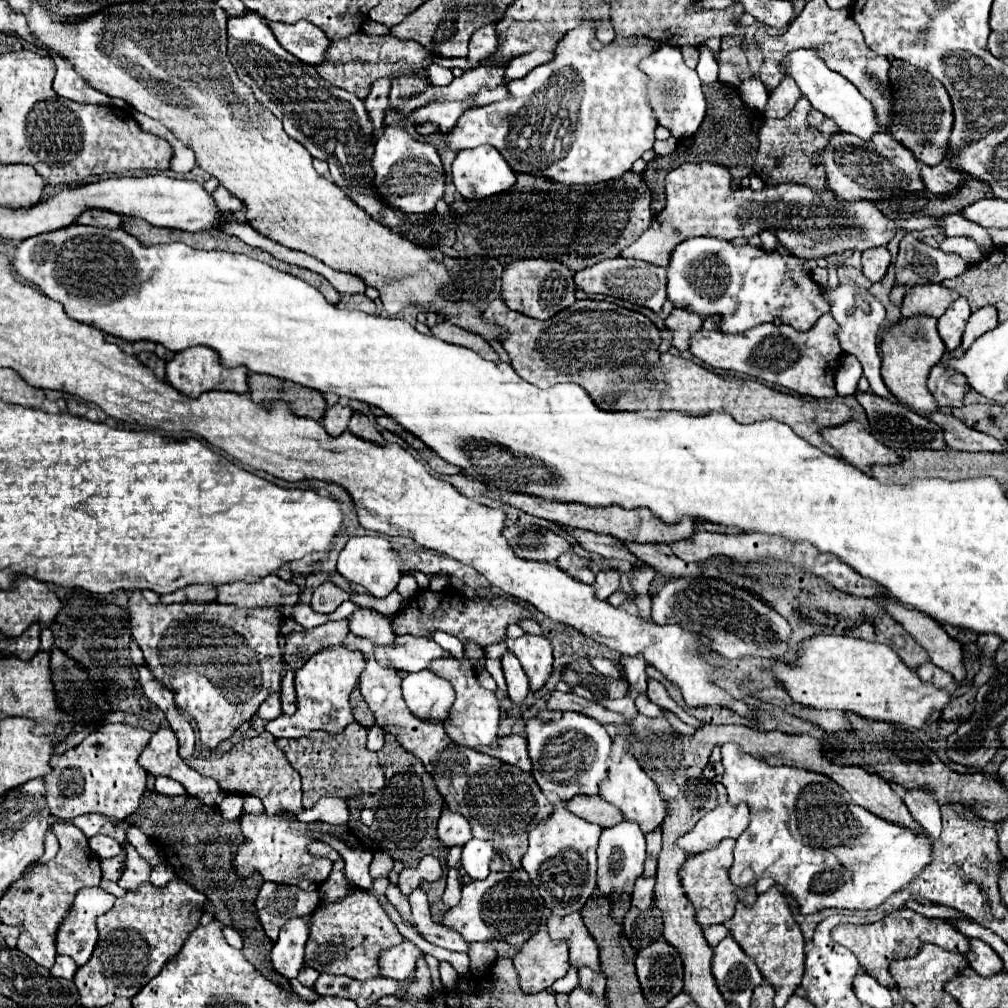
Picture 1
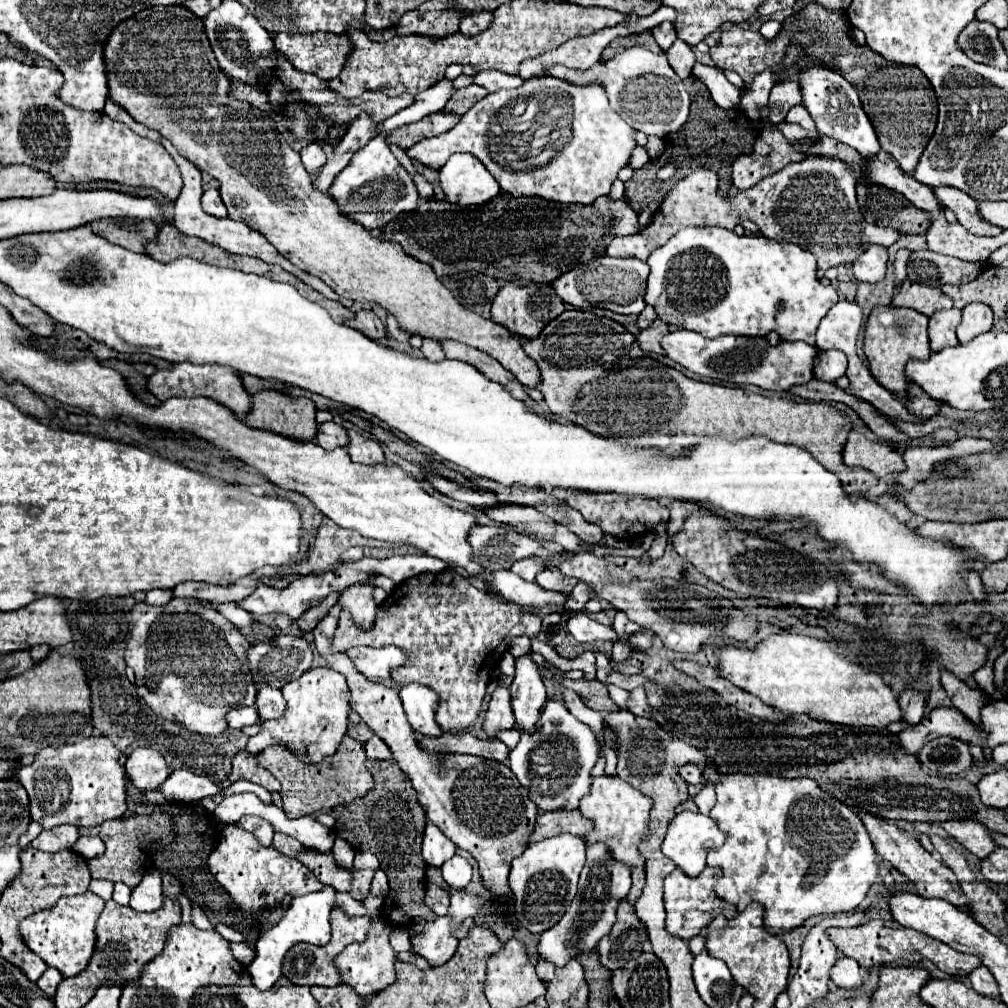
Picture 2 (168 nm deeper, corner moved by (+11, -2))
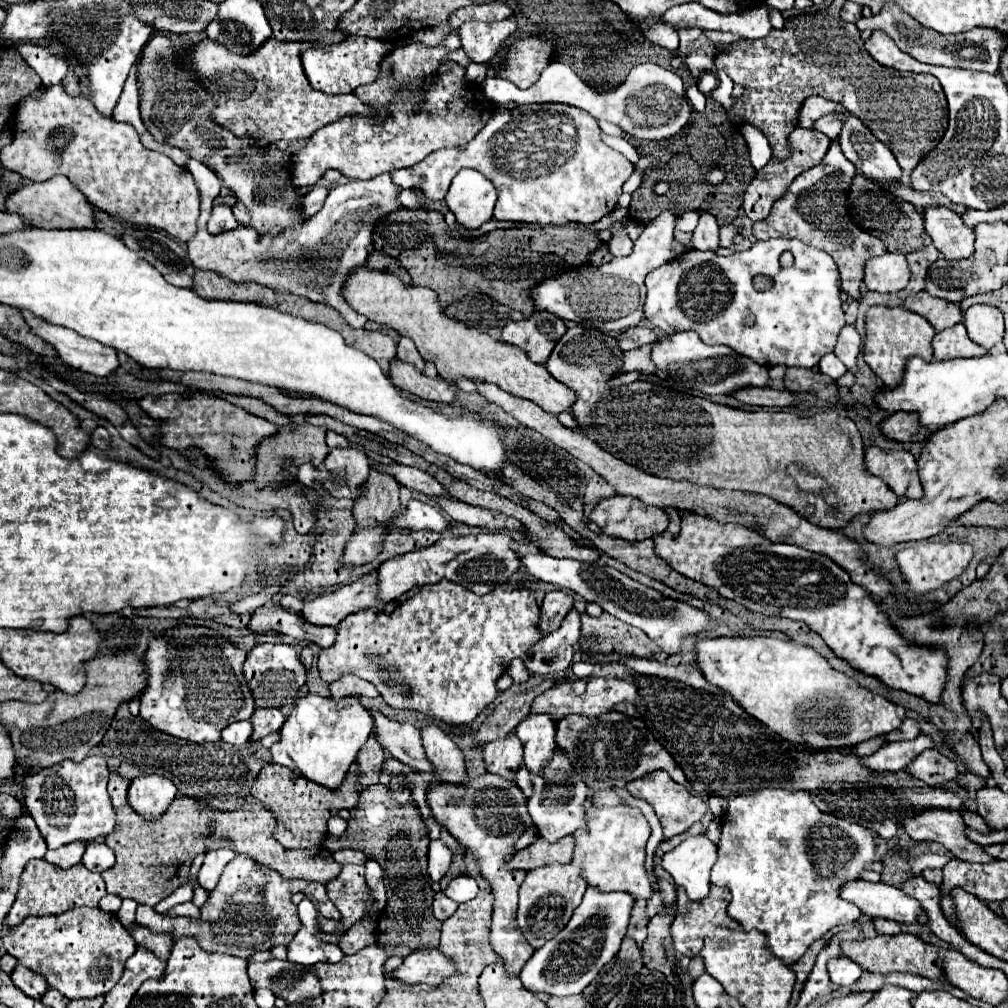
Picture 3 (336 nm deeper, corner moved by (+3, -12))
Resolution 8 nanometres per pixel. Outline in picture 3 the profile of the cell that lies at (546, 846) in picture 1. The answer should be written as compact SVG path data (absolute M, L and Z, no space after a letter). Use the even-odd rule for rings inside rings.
M550 864L526 874L526 880L520 888L520 904L518 904L518 928L528 940L532 948L540 948L546 940L552 940L570 920L572 912L582 902L586 892L586 882L580 876L580 866L574 864Z

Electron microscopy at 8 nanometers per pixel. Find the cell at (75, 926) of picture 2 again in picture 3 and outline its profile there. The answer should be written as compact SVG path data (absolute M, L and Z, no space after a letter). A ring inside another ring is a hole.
M72 908L58 916L28 918L2 938L4 950L24 968L46 978L66 998L96 998L112 990L120 980L126 960L134 954L136 942L120 924L116 914L100 908Z

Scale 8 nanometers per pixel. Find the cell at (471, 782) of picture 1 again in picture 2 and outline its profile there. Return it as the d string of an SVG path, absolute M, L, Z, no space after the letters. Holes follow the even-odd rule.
M334 606L330 614L312 630L316 650L336 672L346 676L352 692L352 710L358 712L370 730L386 742L396 764L408 774L412 786L416 786L418 800L424 806L428 820L434 822L458 848L470 852L480 866L484 884L494 896L508 900L510 862L530 844L538 818L536 804L528 798L528 790L524 790L514 772L500 762L468 754L434 754L424 750L416 742L414 730L406 720L398 692L386 684L364 678L364 674L358 674L346 652L332 654L332 638L338 626L338 614L340 608Z

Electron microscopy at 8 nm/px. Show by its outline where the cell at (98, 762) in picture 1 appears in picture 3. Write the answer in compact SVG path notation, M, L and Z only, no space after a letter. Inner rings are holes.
M88 756L82 762L62 760L24 780L26 810L34 818L50 850L76 840L90 842L114 830L116 812L106 790L108 776L106 760L102 756Z

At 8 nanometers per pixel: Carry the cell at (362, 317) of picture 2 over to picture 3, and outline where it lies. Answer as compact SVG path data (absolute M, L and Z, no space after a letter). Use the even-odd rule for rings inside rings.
M398 358L392 360L392 382L422 398L422 400L430 400L430 402L442 402L442 404L452 404L458 400L458 388L454 384L444 382L442 378L428 378L424 374L420 374L412 364L402 362Z

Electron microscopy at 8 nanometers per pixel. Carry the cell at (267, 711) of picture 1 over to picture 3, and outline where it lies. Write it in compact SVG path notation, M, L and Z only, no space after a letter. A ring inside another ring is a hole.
M248 720L234 722L228 728L224 728L222 740L228 742L228 744L234 744L234 746L242 746L250 740L250 734L252 734L252 724Z

